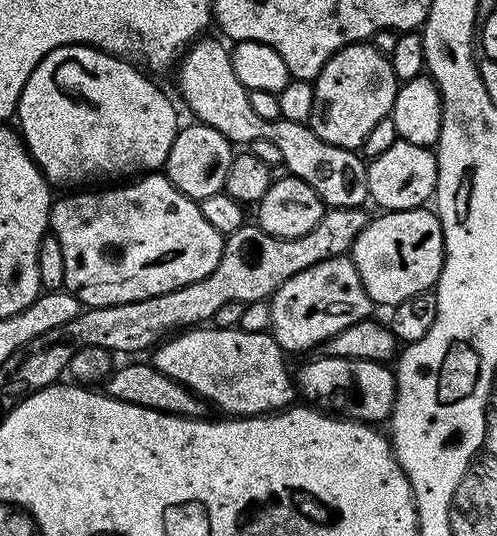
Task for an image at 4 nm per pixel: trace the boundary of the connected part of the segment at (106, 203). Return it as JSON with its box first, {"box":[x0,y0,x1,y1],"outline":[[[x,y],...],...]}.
{"box":[49,171,225,309],"outline":[[[152,171],[146,175],[140,176],[138,179],[128,180],[126,183],[119,183],[116,189],[99,189],[96,193],[75,193],[79,191],[71,191],[68,197],[63,197],[54,202],[51,206],[51,220],[49,222],[50,232],[57,239],[57,243],[61,243],[61,252],[65,258],[65,279],[63,280],[63,288],[67,292],[72,293],[79,300],[80,306],[96,309],[97,307],[109,307],[110,305],[120,305],[121,303],[133,303],[141,299],[149,299],[153,295],[165,295],[165,291],[177,291],[177,287],[185,287],[189,283],[197,283],[197,279],[205,279],[205,275],[209,275],[209,271],[213,271],[213,267],[217,267],[217,263],[223,254],[223,243],[225,235],[221,231],[217,231],[217,227],[213,227],[213,223],[209,223],[209,219],[205,219],[205,215],[201,215],[201,207],[198,201],[194,201],[192,197],[186,197],[181,191],[177,191],[177,187],[168,179],[166,172]]]}

